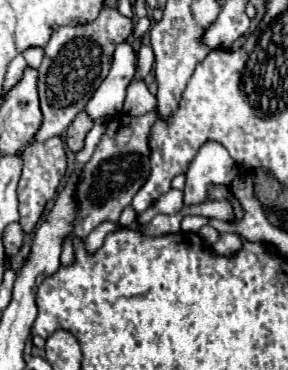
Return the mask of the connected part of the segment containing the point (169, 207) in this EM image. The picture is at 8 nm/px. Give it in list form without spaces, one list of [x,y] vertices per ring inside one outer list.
[[[168,190],[164,196],[160,196],[142,216],[138,216],[138,224],[150,222],[156,214],[176,214],[184,208],[184,192],[182,190]]]

